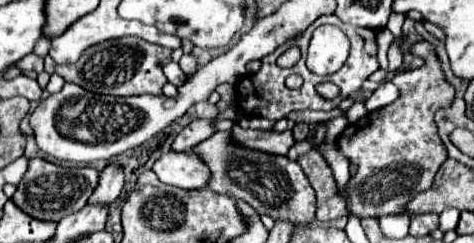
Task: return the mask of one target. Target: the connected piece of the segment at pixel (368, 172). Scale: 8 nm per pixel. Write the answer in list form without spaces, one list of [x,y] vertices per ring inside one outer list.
[[[416,41],[414,45],[410,45],[410,53],[416,57],[424,57],[426,63],[392,79],[400,87],[400,99],[348,125],[346,131],[336,139],[338,153],[356,167],[356,175],[352,175],[346,185],[348,197],[342,195],[328,161],[318,149],[312,149],[310,153],[298,157],[298,163],[318,197],[316,219],[326,223],[348,213],[360,219],[400,215],[406,213],[406,205],[418,193],[430,189],[438,167],[448,157],[446,147],[438,135],[434,115],[442,107],[450,107],[450,101],[454,101],[454,87],[444,81],[440,63],[428,41]]]

